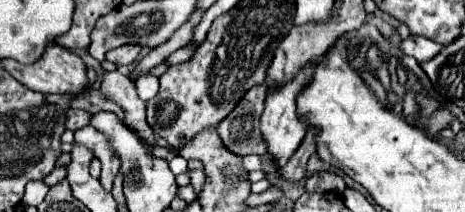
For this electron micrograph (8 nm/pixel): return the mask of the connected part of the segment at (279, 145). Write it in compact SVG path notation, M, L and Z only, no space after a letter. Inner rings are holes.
M312 63L304 65L302 73L298 73L298 77L294 77L294 81L290 81L290 85L282 85L282 89L278 89L278 93L274 93L274 97L266 97L266 107L260 117L260 133L266 143L268 155L280 169L288 163L288 159L294 155L294 151L298 149L298 145L302 143L302 139L306 135L306 123L298 121L298 115L296 115L296 97L298 97L298 91L302 91L302 85L306 81L310 81L310 73L312 73Z

